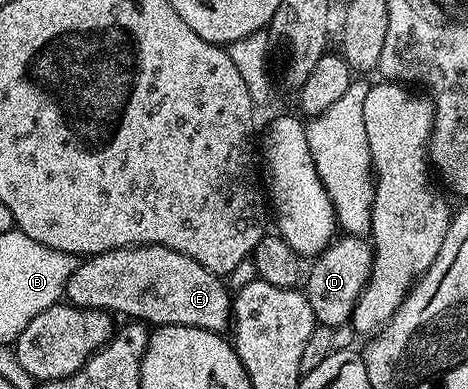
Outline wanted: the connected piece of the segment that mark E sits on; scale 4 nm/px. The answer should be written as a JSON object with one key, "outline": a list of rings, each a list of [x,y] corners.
{"outline":[[[162,245],[130,246],[128,249],[112,249],[106,253],[94,253],[86,256],[78,264],[77,269],[71,275],[71,279],[67,279],[64,300],[70,305],[78,305],[80,309],[103,309],[113,315],[122,313],[125,319],[134,319],[157,327],[162,325],[195,326],[200,329],[211,330],[213,333],[221,333],[228,330],[231,325],[231,293],[225,290],[225,285],[221,281],[224,280],[218,274],[207,271],[202,264],[196,263],[190,256],[183,255],[173,248],[163,247]]]}

